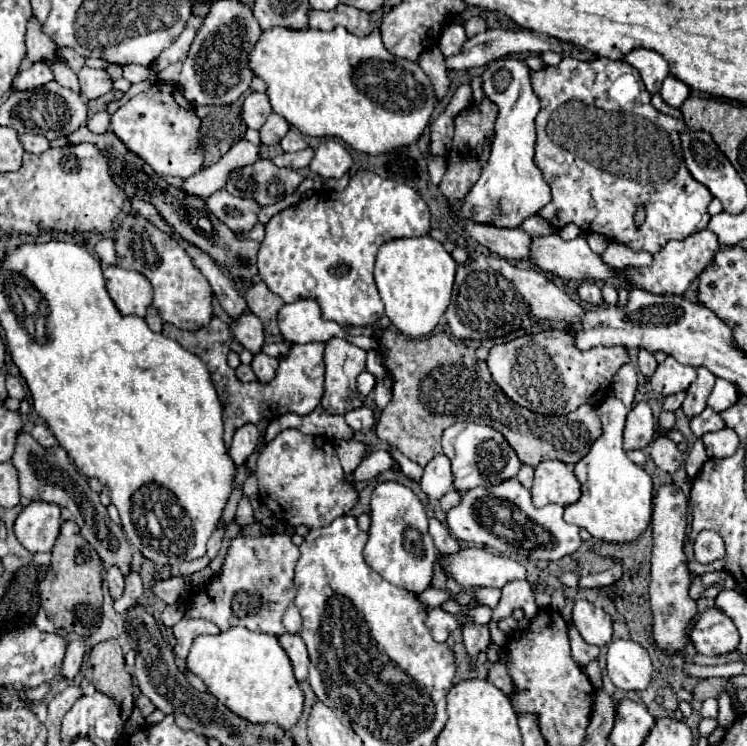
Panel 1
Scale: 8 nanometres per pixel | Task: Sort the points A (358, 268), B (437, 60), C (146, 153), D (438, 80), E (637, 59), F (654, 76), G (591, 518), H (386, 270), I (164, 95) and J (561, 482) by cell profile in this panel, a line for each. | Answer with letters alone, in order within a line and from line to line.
A
B D
C I
E F
G
H
J

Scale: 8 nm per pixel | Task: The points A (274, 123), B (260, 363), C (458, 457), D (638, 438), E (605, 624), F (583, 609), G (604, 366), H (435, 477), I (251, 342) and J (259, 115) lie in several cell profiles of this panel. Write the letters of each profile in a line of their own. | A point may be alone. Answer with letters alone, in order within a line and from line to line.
A
B
C
D
E F
G
H
I
J

